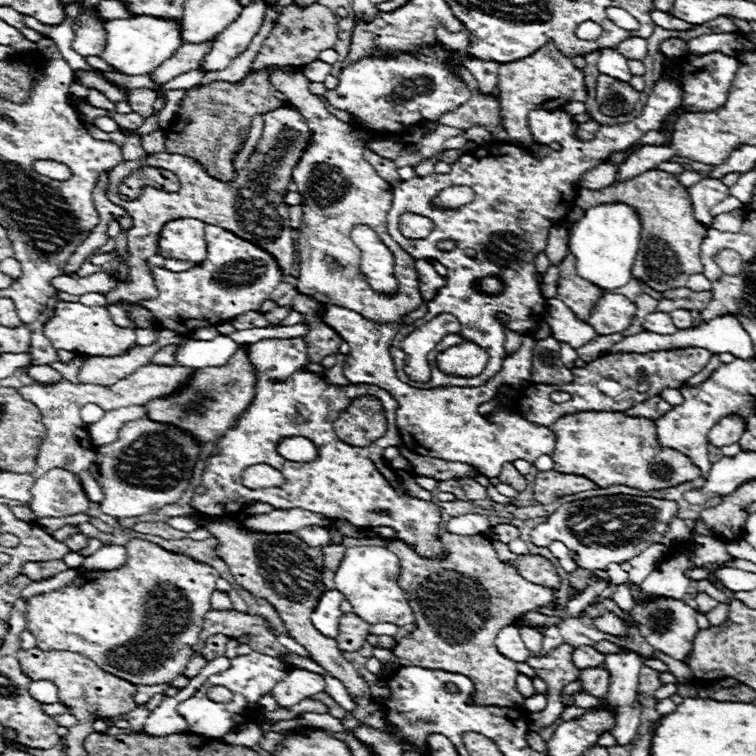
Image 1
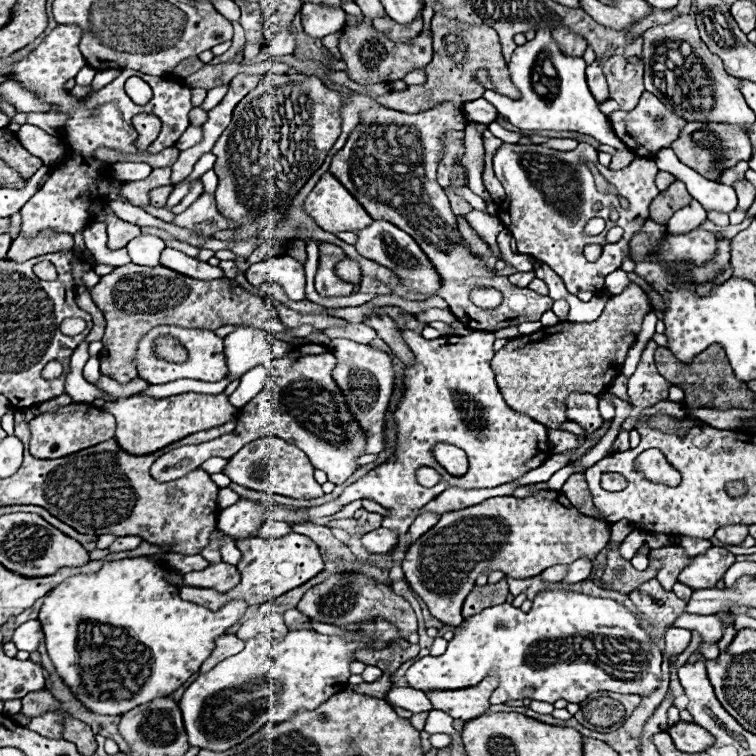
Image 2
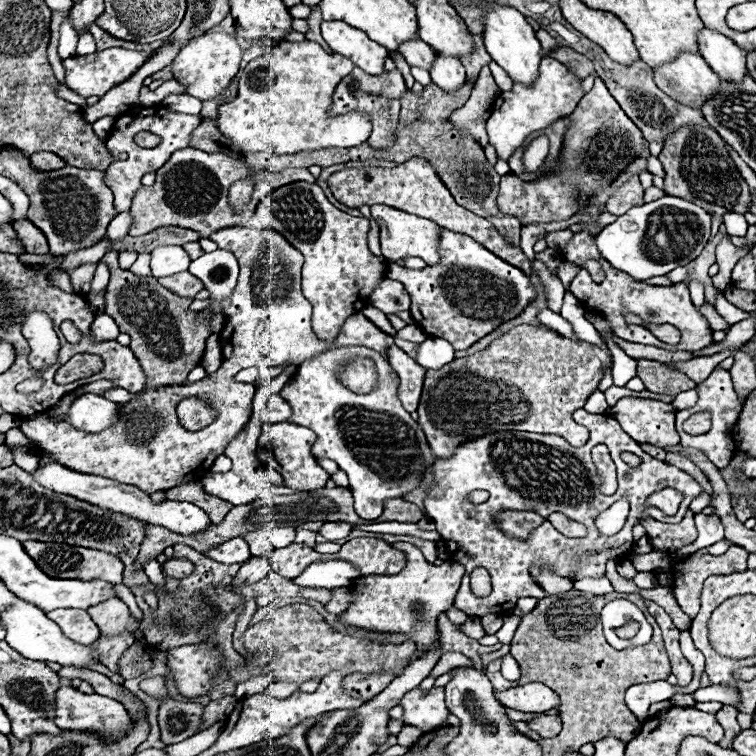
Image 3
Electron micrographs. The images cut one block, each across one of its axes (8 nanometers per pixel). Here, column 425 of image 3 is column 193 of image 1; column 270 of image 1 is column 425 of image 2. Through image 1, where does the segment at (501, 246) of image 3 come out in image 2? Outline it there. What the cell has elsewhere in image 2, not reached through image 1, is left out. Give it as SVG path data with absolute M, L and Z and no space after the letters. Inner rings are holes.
M442 102L436 108L418 114L404 114L384 106L360 112L358 126L350 132L344 148L332 158L330 172L356 196L364 210L374 220L388 220L408 232L430 258L440 276L438 296L450 306L450 312L472 330L496 332L506 326L536 322L552 308L550 296L540 296L528 288L508 284L506 276L490 278L490 270L472 256L456 230L456 216L444 190L436 182L436 168L444 156L446 132L462 130L462 112L452 102ZM474 288L494 288L502 292L502 304L486 310L470 302Z

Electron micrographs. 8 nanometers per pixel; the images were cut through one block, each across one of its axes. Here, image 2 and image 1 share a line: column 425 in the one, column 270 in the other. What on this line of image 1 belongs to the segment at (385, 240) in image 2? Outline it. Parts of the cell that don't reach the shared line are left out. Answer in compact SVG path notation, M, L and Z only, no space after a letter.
M206 226L206 242L208 256L200 266L186 272L170 272L158 266L152 270L158 298L142 300L140 306L148 308L156 316L160 328L188 334L198 328L236 318L250 310L260 312L262 302L268 300L272 290L282 282L282 272L276 258L248 240L242 240L224 228Z

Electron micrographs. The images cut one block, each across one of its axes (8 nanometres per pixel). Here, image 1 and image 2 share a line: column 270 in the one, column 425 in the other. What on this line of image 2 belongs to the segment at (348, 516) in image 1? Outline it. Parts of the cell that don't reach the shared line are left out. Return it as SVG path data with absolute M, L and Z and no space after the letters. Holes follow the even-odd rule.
M402 328L402 338L414 354L414 364L404 368L404 394L396 404L394 422L396 422L396 450L394 460L388 460L366 476L350 484L340 498L314 506L304 508L302 512L310 516L332 516L342 506L354 500L374 500L392 516L384 516L382 527L398 530L398 546L404 546L405 535L418 510L426 506L430 500L440 496L446 488L456 486L464 490L472 488L494 488L516 480L530 472L532 468L540 466L548 458L546 448L546 426L534 422L528 416L516 414L508 408L498 392L494 372L490 368L490 360L494 356L494 332L474 330L468 336L458 338L456 344L436 344L434 340L426 340L420 334ZM438 442L454 444L468 454L470 468L464 476L450 476L432 456L430 448ZM428 466L440 472L442 480L434 488L422 488L416 482L416 470Z

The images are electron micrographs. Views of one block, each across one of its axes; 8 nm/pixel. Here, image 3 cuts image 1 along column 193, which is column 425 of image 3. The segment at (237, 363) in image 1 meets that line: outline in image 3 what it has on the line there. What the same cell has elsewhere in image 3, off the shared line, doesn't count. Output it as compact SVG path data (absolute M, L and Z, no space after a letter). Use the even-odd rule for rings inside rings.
M516 326L488 348L466 358L456 358L440 370L428 370L418 406L418 424L426 432L436 458L450 458L460 444L498 430L560 434L572 446L582 446L589 439L589 431L574 422L572 412L582 408L588 396L596 390L606 366L610 366L610 356L594 344L572 342L548 328ZM508 388L514 388L520 394L508 394Z

